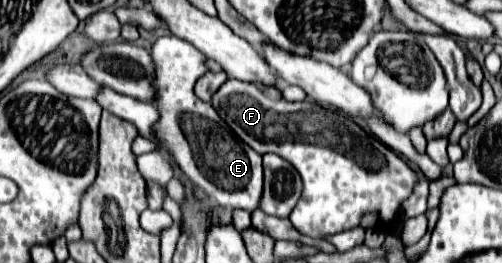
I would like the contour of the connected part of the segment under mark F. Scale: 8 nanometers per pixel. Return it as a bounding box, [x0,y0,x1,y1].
[212,78,416,238]

